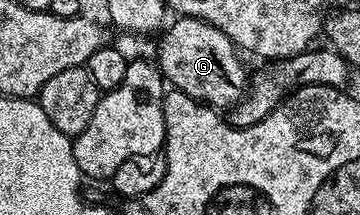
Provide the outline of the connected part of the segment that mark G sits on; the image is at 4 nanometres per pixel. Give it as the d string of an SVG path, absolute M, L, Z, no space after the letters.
M179 17L159 41L157 64L171 89L179 89L216 111L227 111L247 92L249 72L242 59L240 50L217 27L196 17Z

